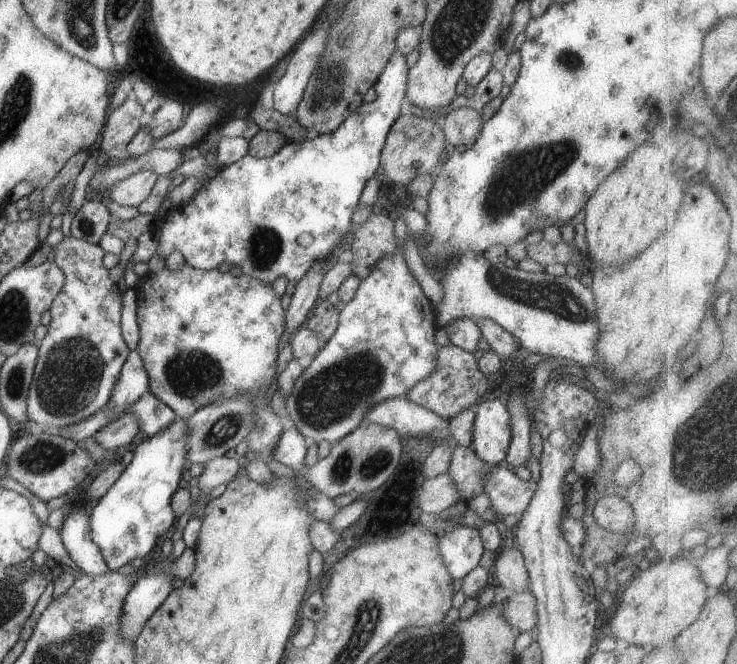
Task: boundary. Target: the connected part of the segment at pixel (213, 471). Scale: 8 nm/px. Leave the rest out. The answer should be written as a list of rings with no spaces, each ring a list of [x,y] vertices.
[[[220,456],[210,460],[204,465],[204,472],[198,476],[198,489],[200,489],[202,501],[210,501],[210,492],[221,484],[230,483],[243,472],[243,462],[236,456]]]

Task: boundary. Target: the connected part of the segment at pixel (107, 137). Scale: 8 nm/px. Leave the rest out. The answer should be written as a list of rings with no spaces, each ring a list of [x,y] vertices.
[[[131,95],[119,108],[110,111],[102,130],[100,150],[108,153],[121,144],[128,145],[140,131],[143,101]]]

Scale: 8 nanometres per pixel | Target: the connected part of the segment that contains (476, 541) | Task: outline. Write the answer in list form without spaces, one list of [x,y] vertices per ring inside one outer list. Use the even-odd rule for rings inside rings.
[[[464,526],[440,532],[438,550],[452,580],[462,579],[480,564],[483,548],[479,530]]]

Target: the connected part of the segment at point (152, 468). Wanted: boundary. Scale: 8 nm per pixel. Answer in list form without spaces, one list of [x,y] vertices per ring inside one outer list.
[[[186,418],[174,420],[170,428],[164,428],[164,432],[140,442],[134,450],[132,462],[90,512],[90,538],[110,571],[117,572],[136,558],[149,559],[159,544],[158,538],[174,524],[176,516],[171,508],[171,499],[179,490],[186,464],[186,424]]]

